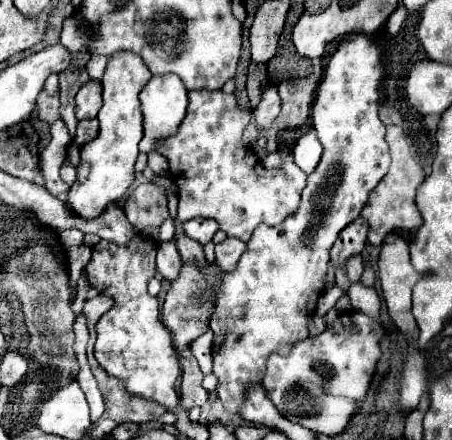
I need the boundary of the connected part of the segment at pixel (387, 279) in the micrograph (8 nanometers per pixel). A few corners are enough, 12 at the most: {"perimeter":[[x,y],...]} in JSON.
{"perimeter":[[388,235],[380,279],[388,313],[406,339],[416,339],[412,287],[420,273],[408,241]]}

